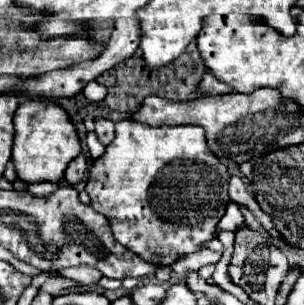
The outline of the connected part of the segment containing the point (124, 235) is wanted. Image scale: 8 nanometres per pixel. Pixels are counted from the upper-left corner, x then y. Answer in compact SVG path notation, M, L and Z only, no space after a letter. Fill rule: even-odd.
M127 117L115 123L113 143L109 143L105 153L93 161L85 191L91 197L91 207L109 219L113 235L121 245L125 245L129 251L137 253L145 261L157 267L165 267L175 263L179 255L191 255L199 251L203 243L217 237L217 223L221 221L225 207L231 201L227 193L227 183L229 173L207 147L205 131L201 127L149 127ZM189 215L195 215L195 221L199 223L191 225Z

